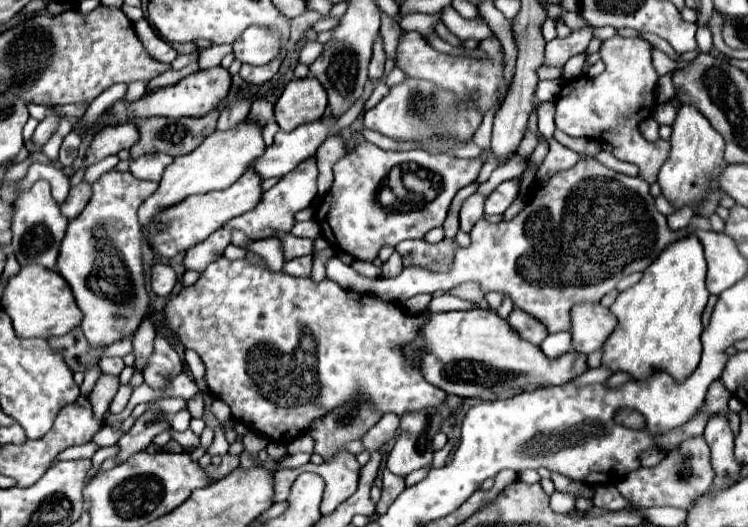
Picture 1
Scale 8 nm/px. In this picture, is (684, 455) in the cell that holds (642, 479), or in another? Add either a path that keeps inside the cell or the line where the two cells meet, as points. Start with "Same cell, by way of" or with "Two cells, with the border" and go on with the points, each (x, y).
Same cell, by way of (665, 473)

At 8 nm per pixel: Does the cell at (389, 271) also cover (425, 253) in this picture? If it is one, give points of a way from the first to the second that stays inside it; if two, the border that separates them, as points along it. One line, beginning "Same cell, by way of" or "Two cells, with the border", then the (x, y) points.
Two cells, with the border (396, 251), (402, 256), (403, 264), (405, 266)

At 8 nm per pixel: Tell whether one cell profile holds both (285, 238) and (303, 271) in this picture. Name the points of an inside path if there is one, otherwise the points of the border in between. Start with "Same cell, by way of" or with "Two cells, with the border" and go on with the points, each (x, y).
Two cells, with the border (285, 262), (291, 261), (292, 259), (296, 259), (296, 257), (303, 257), (306, 255), (313, 254)

